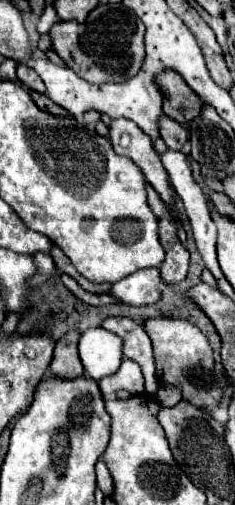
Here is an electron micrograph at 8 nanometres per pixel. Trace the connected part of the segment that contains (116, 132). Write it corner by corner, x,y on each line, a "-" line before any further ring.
113,119
109,131
115,153
129,157
143,171
145,179
153,185
163,203
173,209
173,187
169,187
169,177
165,175
165,167
161,167
159,153
153,149
151,139
127,119

